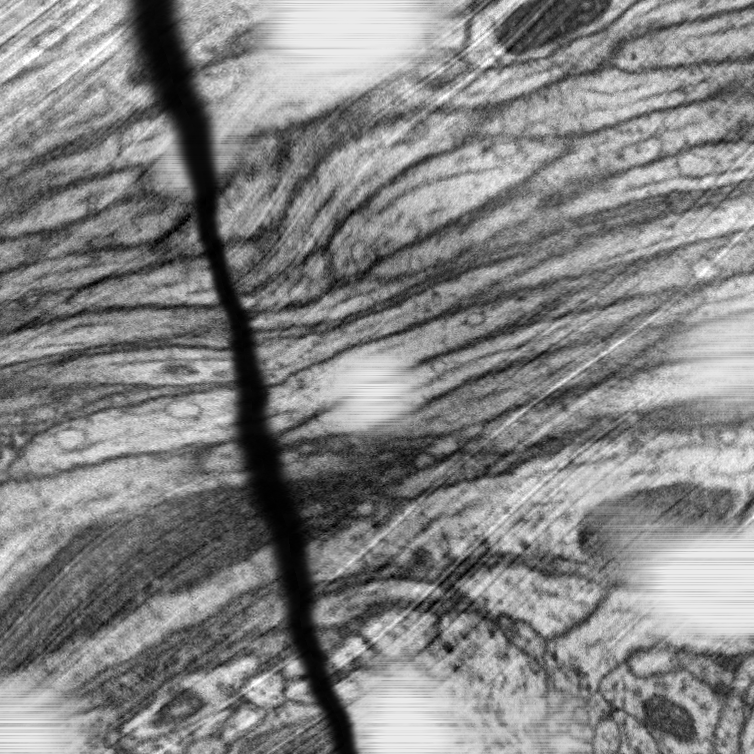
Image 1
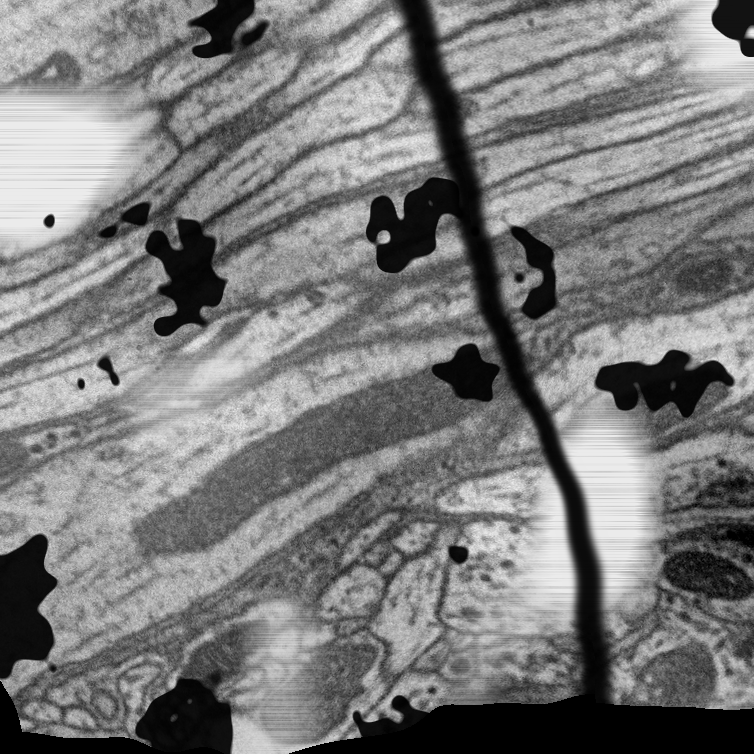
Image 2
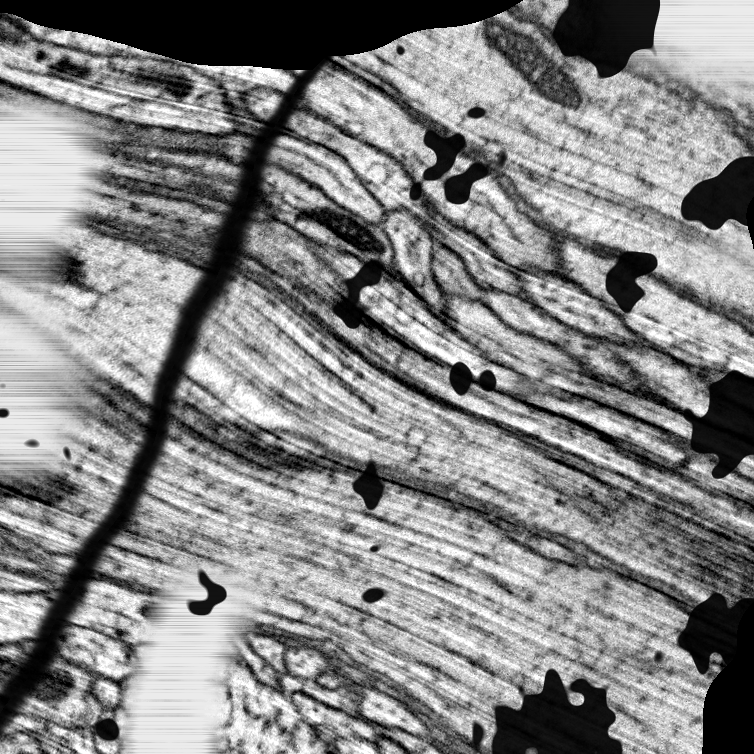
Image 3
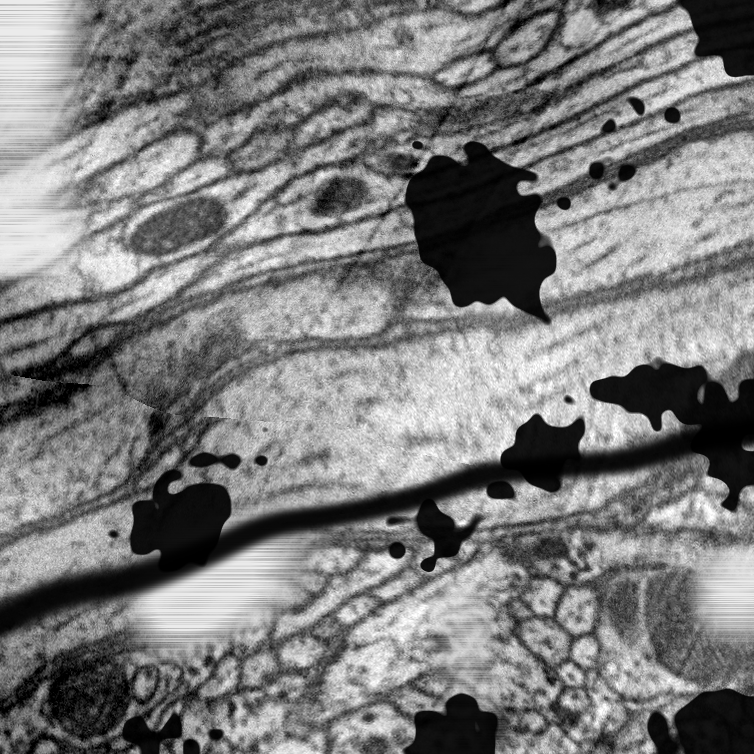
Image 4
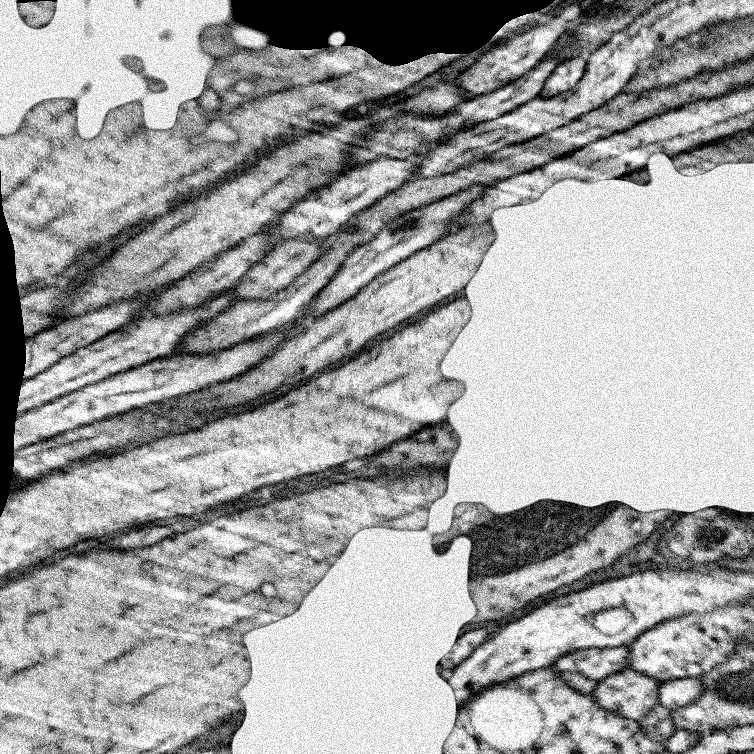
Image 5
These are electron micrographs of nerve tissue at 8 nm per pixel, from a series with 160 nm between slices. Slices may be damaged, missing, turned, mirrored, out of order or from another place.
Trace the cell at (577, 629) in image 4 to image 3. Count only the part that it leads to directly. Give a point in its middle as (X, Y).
(94, 650)

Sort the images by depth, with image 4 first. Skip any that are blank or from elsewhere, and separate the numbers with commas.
4, 3, 5, 2, 1

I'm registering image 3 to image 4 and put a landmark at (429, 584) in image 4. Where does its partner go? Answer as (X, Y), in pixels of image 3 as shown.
(250, 669)

